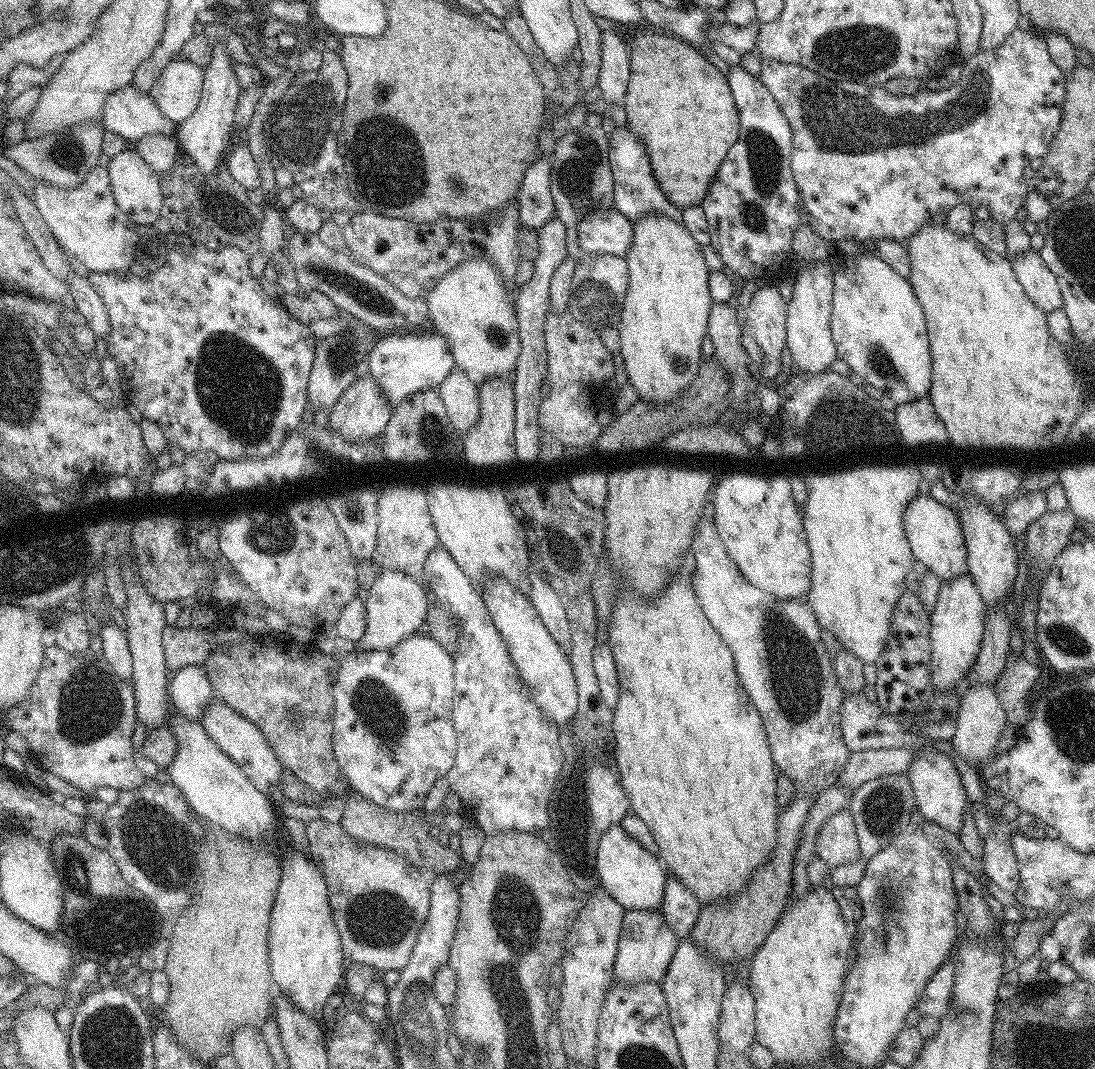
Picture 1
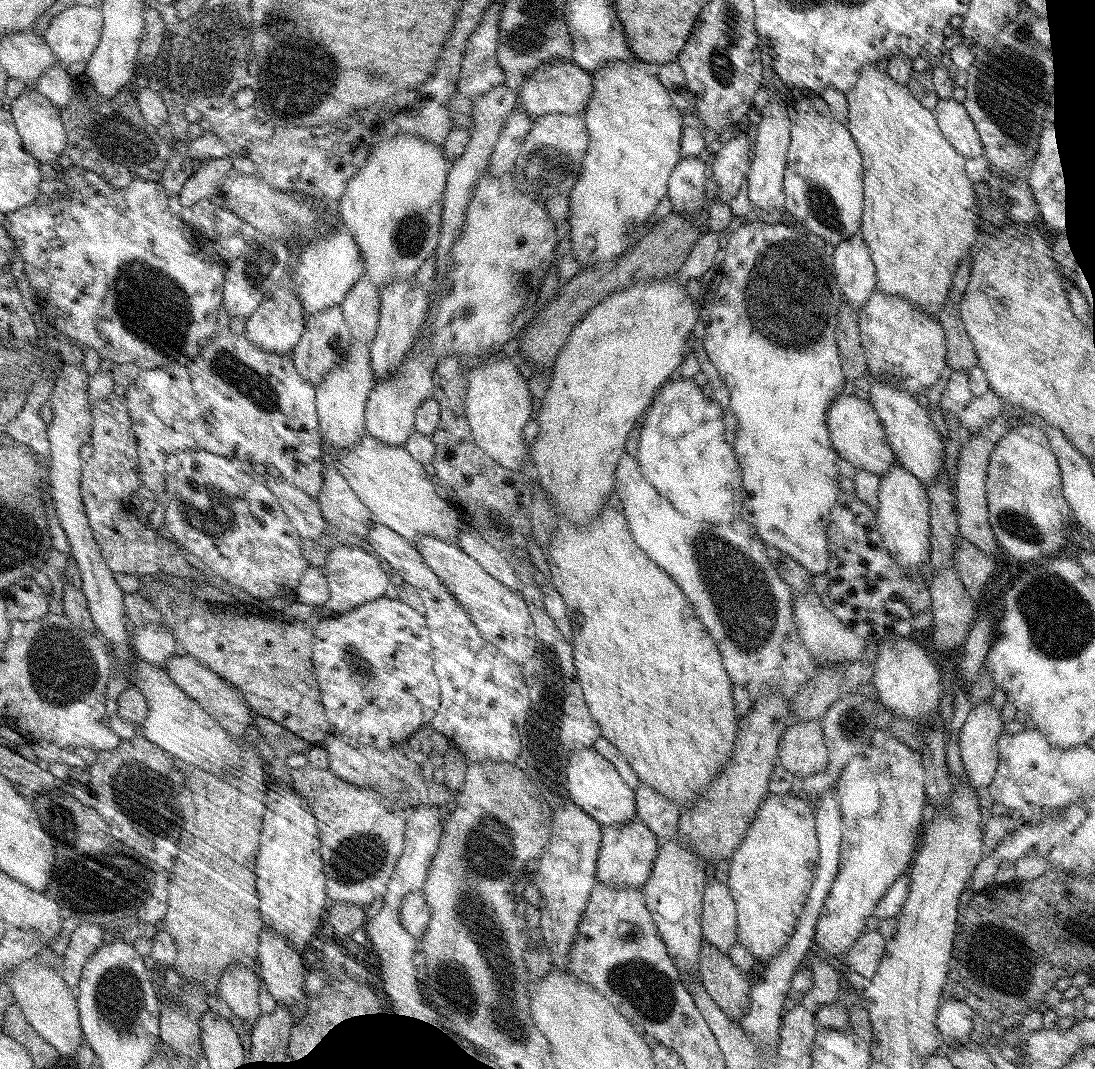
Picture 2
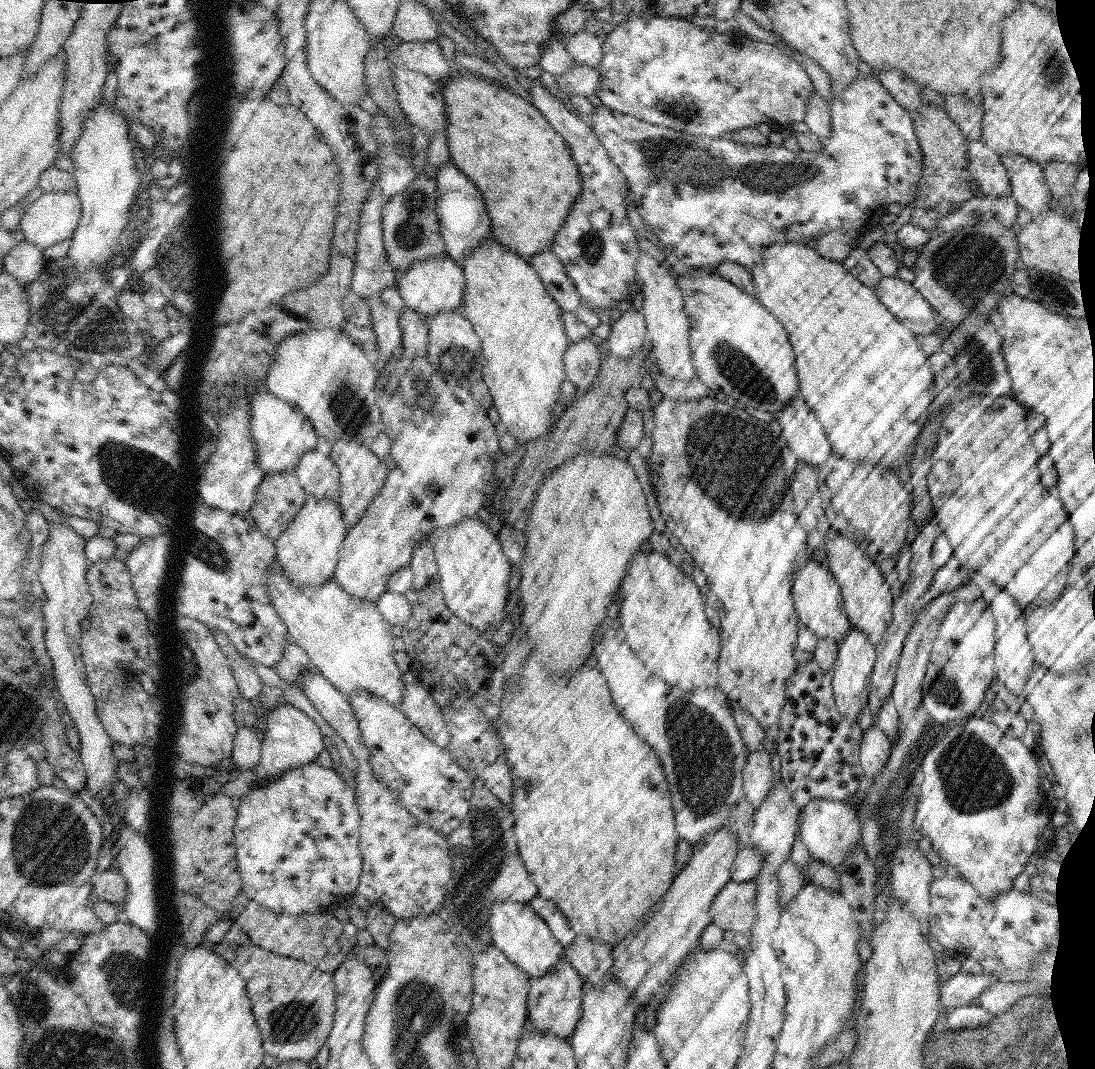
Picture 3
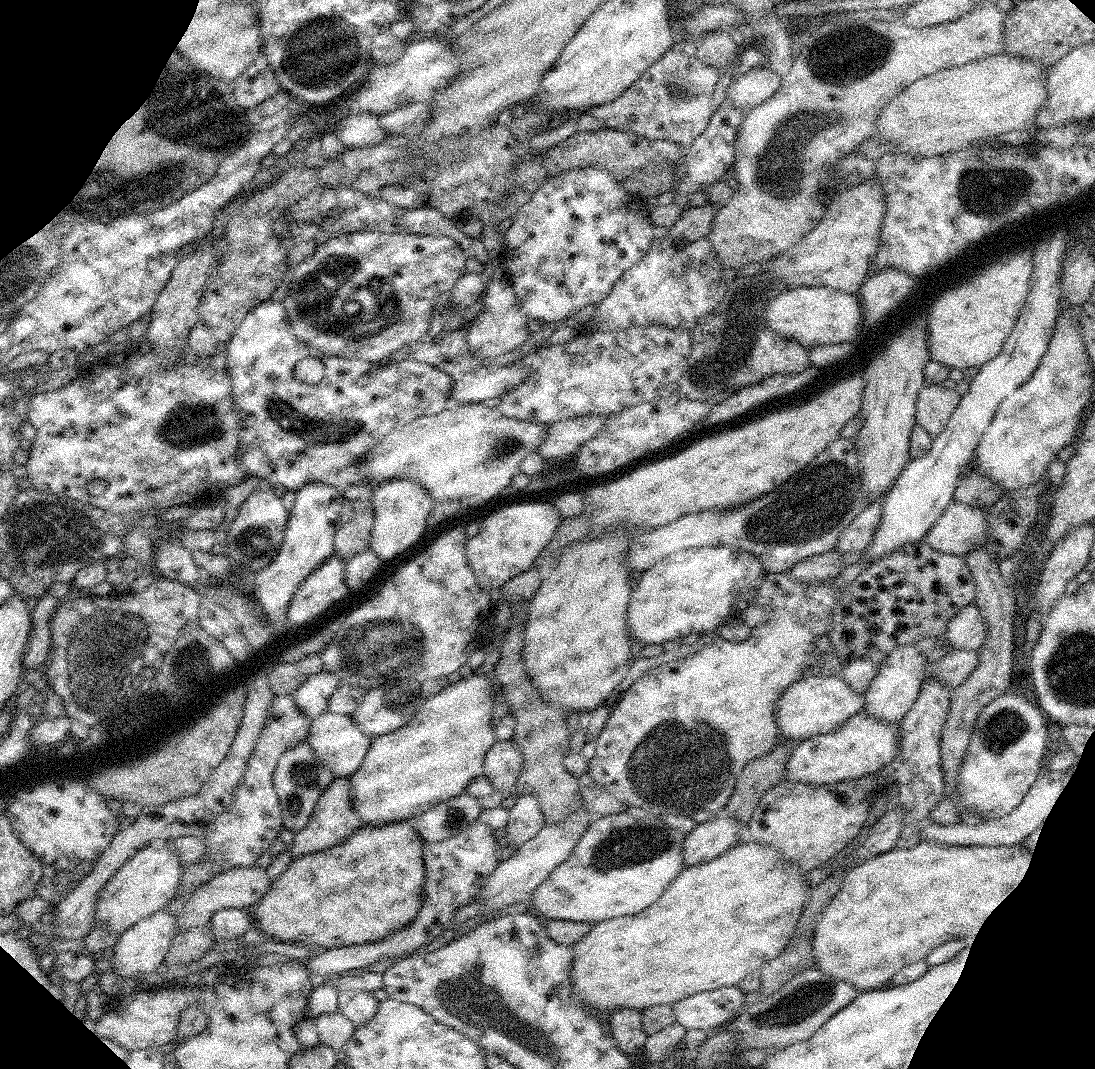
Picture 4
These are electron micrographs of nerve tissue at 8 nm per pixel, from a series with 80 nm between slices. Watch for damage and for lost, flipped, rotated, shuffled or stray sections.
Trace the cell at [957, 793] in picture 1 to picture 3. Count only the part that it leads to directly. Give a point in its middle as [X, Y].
[830, 830]

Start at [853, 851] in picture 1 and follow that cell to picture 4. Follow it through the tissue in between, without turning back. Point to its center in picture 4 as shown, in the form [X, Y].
[936, 406]

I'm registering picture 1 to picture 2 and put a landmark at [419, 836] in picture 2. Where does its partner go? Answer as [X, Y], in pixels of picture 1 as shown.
[440, 900]

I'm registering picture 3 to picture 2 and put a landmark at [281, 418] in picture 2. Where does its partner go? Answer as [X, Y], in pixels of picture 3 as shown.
[234, 575]

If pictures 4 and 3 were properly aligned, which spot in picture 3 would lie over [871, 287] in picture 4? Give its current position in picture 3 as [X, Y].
[538, 987]

